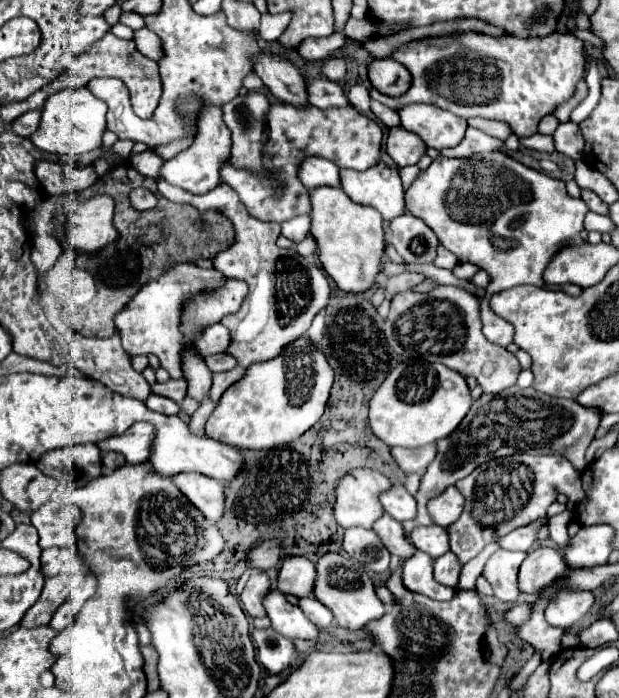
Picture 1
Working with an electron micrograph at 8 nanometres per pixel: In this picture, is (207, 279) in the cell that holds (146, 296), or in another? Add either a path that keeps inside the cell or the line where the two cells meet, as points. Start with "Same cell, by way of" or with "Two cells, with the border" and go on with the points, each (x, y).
Same cell, by way of (174, 277)

